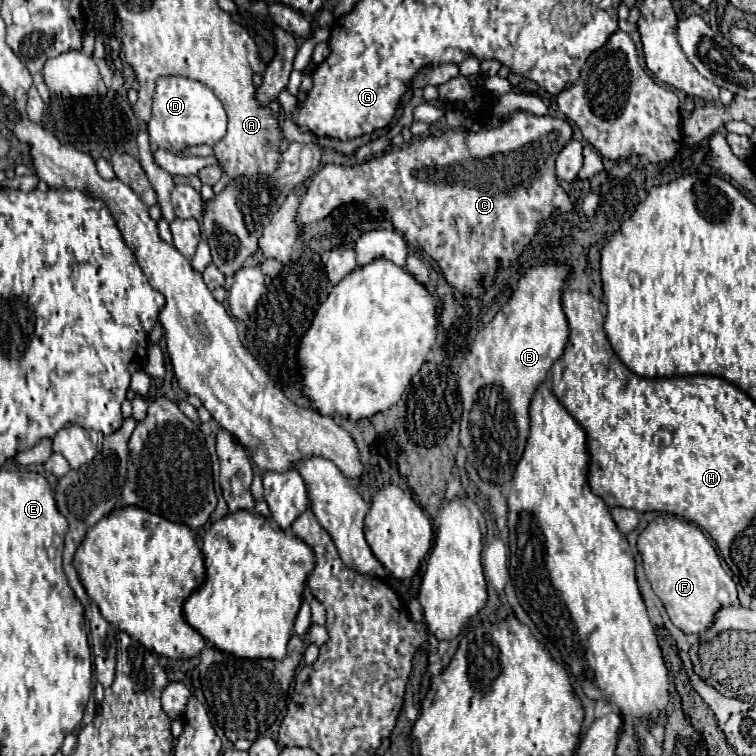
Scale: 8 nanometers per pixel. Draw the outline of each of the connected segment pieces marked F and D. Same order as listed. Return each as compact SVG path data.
M664 514L654 518L646 530L638 538L638 552L642 554L642 566L646 572L646 578L650 580L650 586L654 594L662 600L672 624L680 628L684 634L702 634L714 624L714 616L724 606L738 604L736 596L736 584L732 578L724 572L720 564L720 556L716 554L714 546L708 542L708 538L702 534L702 530L686 520L680 520L676 516Z
M180 76L162 78L156 84L148 134L152 150L170 148L172 152L178 152L184 146L196 146L196 144L214 146L226 134L226 112L222 108L222 102L204 84Z

